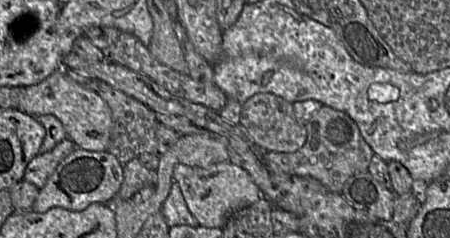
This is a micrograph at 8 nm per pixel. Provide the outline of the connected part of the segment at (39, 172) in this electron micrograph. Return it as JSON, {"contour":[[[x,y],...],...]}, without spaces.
{"contour":[[[66,138],[59,142],[52,150],[37,154],[27,164],[23,179],[42,188],[57,165],[64,160],[74,149],[74,143]]]}

